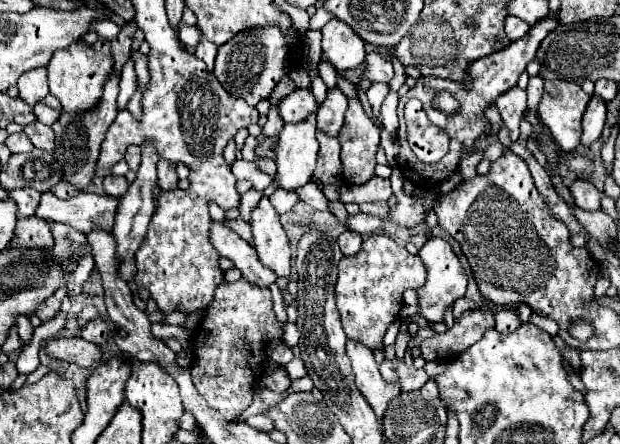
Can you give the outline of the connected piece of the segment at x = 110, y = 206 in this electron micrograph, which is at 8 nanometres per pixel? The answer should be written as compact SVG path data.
M45 192L41 196L37 216L43 220L51 218L53 222L67 222L81 232L91 232L95 228L111 230L115 222L115 202L119 202L119 198L99 196L91 192L79 192L67 200Z

